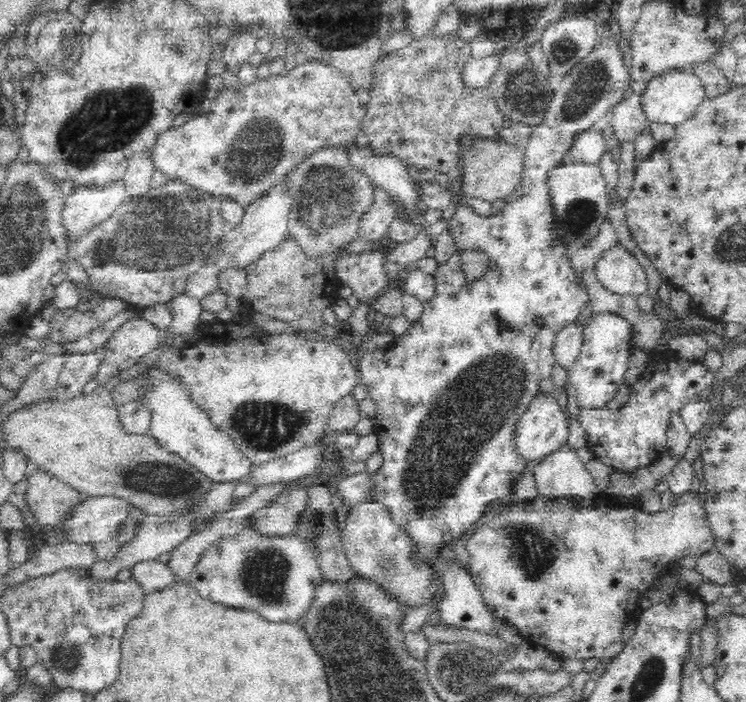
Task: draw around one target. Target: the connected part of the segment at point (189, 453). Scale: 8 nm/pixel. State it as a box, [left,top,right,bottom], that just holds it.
[142,371,254,483]

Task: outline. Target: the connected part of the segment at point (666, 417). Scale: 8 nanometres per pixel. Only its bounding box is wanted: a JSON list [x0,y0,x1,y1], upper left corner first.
[580,351,715,472]

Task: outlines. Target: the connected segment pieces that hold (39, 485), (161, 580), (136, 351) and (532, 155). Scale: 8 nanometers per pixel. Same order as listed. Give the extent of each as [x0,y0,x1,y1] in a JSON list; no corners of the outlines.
[[25,467,84,531],[130,560,182,593],[95,318,161,386],[354,36,632,576]]

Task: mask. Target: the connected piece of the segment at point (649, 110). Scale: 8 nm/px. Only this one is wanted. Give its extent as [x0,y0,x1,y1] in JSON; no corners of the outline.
[641,68,705,125]

